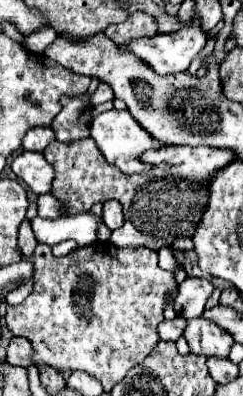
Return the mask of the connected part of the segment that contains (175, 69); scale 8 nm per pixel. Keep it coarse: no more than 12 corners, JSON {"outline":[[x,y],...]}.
{"outline":[[203,29],[157,33],[117,45],[157,75],[187,71]]}

